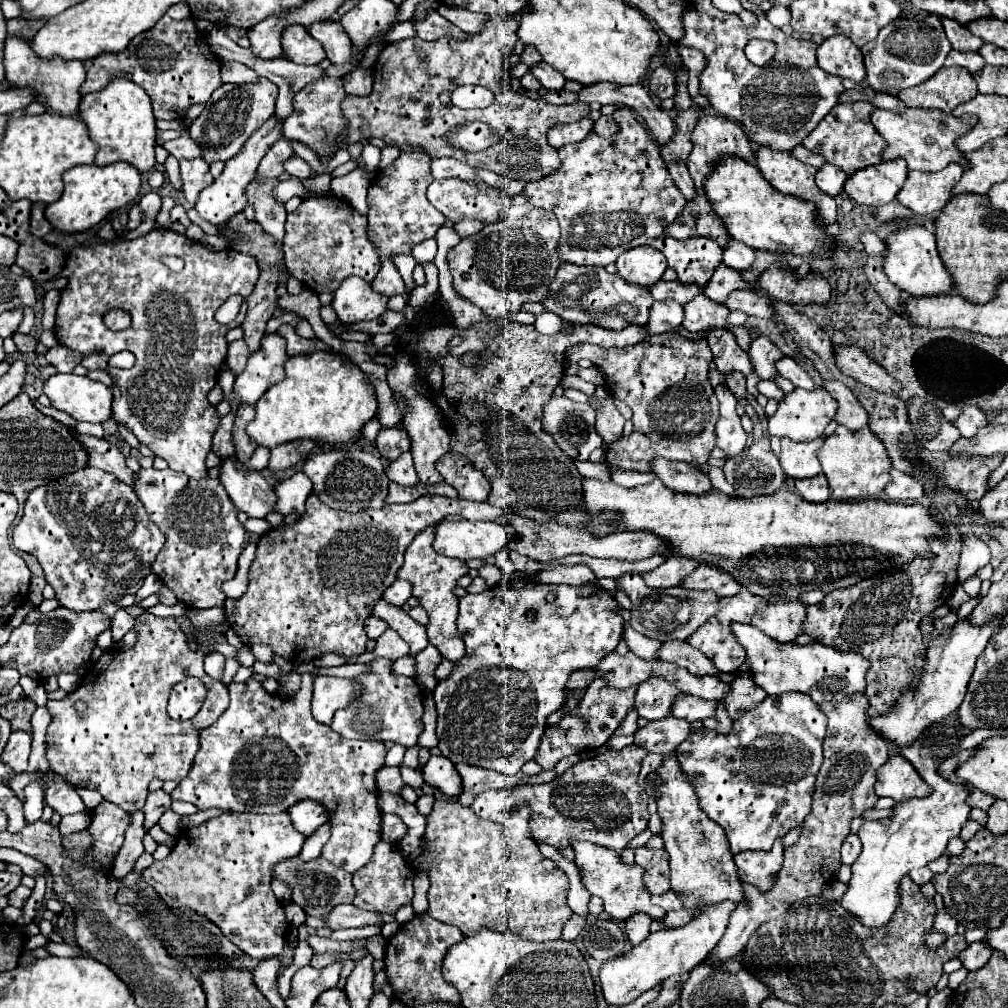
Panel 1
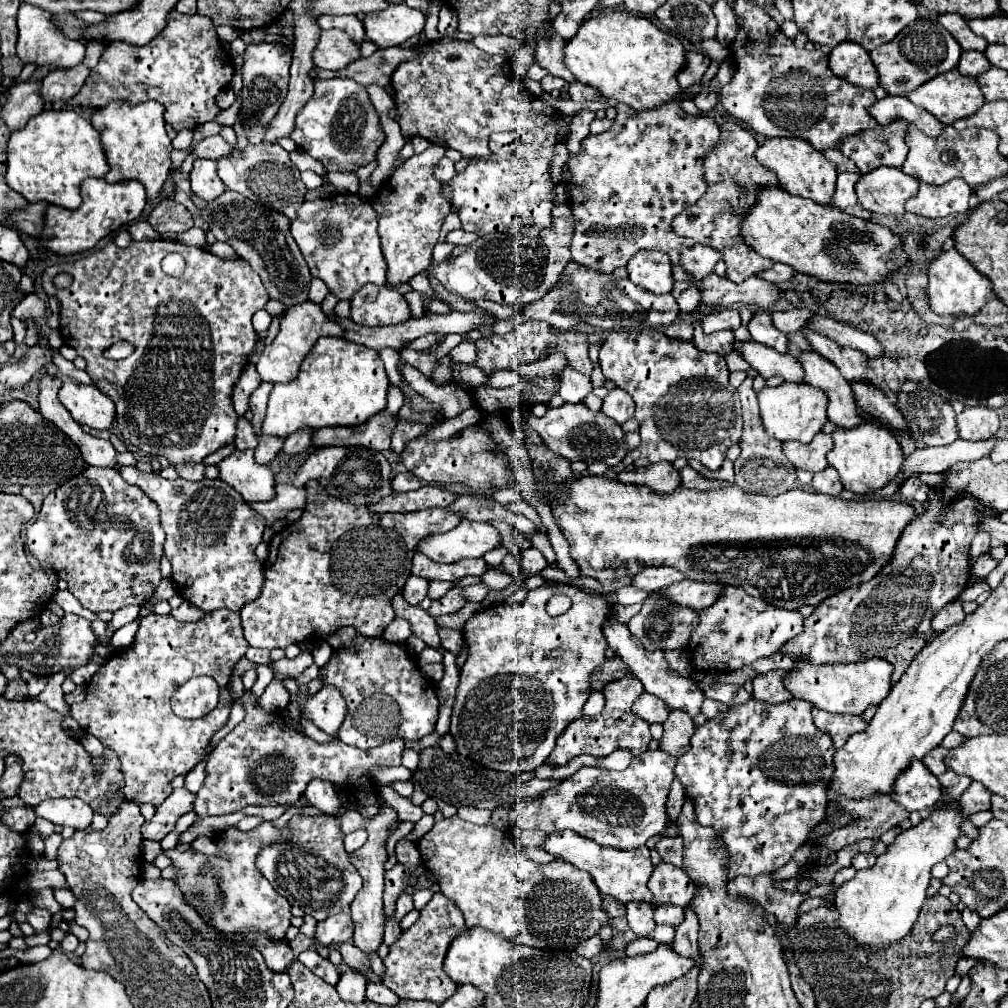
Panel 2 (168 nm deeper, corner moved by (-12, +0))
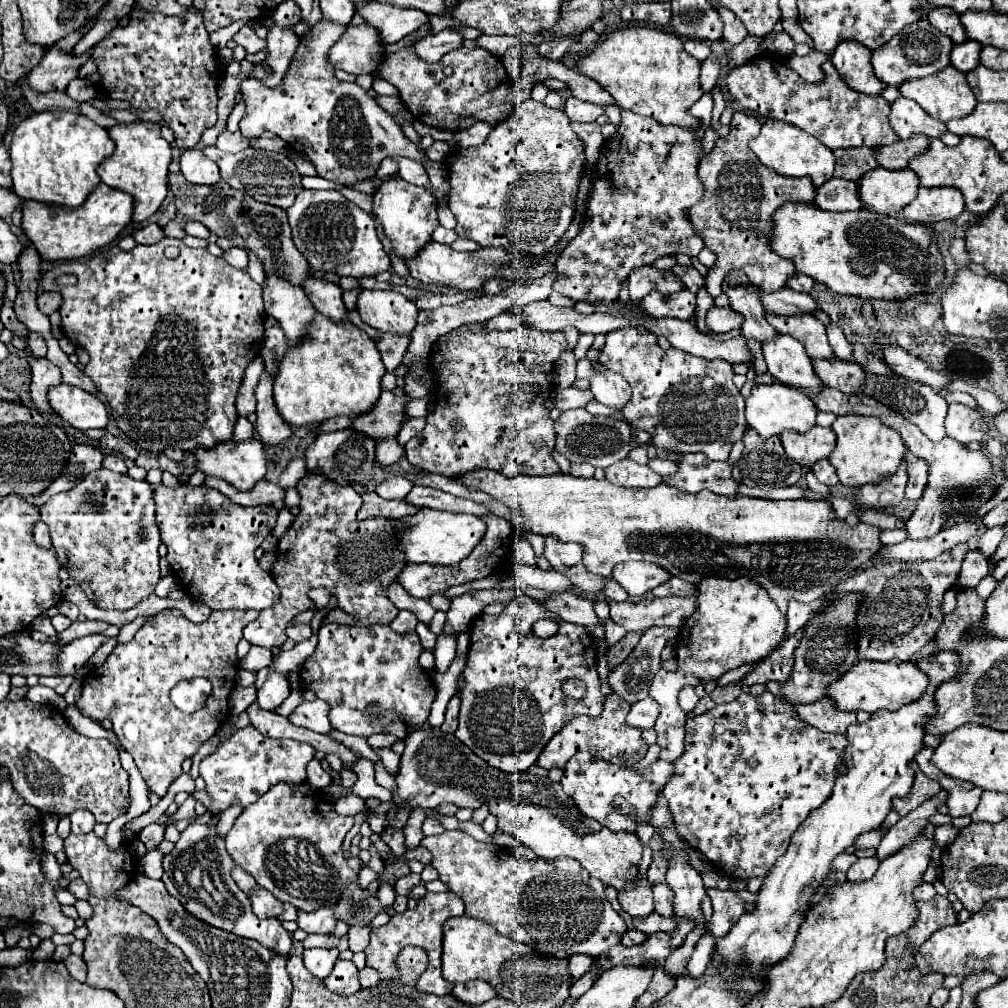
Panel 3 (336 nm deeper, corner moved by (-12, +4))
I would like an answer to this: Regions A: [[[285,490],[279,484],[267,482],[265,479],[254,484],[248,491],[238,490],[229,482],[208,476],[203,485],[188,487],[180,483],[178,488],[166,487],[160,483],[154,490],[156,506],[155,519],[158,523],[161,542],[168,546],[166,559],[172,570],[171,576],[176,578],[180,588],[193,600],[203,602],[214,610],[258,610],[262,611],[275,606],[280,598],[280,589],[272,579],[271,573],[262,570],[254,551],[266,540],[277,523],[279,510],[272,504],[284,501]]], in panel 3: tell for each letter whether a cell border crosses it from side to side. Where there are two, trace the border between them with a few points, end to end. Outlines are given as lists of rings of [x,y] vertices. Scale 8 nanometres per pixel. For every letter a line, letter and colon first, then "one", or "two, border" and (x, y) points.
A: two, border (203, 485), (223, 493), (235, 504), (244, 506), (271, 505)

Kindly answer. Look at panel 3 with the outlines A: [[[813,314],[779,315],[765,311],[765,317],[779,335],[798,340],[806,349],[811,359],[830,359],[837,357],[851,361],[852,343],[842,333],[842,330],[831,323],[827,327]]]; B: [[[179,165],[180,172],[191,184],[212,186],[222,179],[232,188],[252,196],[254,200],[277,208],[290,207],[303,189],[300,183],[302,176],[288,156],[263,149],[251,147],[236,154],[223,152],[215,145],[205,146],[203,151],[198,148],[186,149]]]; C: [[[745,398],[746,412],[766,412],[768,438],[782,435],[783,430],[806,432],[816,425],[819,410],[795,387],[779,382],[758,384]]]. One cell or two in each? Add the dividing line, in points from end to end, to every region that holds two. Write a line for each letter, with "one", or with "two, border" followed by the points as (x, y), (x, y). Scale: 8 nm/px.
A: two, border (827, 327), (826, 337), (835, 356)
B: two, border (203, 151), (217, 165), (221, 178)
C: one

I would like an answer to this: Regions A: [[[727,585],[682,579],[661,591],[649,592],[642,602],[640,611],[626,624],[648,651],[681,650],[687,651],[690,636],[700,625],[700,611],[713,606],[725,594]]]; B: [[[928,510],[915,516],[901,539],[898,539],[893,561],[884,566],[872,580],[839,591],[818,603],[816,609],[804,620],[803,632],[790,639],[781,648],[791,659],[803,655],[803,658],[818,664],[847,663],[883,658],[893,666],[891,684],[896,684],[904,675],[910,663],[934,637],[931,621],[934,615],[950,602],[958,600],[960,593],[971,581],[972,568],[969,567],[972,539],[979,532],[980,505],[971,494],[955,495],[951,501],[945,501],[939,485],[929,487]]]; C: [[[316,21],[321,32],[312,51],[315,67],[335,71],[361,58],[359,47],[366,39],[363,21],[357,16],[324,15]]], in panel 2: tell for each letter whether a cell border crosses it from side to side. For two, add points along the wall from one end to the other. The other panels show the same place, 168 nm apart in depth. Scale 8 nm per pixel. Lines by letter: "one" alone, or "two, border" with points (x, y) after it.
A: two, border (661, 591), (678, 603), (692, 605), (699, 611)
B: one
C: two, border (321, 29), (340, 29), (358, 47)

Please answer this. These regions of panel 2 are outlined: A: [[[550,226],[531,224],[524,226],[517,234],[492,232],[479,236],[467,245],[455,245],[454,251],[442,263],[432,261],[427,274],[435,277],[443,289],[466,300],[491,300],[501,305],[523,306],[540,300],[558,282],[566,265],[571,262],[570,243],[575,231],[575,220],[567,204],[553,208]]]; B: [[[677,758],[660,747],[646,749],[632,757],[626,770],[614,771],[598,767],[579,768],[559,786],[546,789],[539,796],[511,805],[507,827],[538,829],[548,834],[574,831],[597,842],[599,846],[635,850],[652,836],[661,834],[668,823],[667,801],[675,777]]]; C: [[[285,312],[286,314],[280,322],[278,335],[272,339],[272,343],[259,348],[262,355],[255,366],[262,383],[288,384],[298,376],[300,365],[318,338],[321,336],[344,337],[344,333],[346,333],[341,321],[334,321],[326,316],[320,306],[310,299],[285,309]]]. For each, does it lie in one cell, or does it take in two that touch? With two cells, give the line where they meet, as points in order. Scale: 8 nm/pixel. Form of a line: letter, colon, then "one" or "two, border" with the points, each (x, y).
A: one
B: one
C: one

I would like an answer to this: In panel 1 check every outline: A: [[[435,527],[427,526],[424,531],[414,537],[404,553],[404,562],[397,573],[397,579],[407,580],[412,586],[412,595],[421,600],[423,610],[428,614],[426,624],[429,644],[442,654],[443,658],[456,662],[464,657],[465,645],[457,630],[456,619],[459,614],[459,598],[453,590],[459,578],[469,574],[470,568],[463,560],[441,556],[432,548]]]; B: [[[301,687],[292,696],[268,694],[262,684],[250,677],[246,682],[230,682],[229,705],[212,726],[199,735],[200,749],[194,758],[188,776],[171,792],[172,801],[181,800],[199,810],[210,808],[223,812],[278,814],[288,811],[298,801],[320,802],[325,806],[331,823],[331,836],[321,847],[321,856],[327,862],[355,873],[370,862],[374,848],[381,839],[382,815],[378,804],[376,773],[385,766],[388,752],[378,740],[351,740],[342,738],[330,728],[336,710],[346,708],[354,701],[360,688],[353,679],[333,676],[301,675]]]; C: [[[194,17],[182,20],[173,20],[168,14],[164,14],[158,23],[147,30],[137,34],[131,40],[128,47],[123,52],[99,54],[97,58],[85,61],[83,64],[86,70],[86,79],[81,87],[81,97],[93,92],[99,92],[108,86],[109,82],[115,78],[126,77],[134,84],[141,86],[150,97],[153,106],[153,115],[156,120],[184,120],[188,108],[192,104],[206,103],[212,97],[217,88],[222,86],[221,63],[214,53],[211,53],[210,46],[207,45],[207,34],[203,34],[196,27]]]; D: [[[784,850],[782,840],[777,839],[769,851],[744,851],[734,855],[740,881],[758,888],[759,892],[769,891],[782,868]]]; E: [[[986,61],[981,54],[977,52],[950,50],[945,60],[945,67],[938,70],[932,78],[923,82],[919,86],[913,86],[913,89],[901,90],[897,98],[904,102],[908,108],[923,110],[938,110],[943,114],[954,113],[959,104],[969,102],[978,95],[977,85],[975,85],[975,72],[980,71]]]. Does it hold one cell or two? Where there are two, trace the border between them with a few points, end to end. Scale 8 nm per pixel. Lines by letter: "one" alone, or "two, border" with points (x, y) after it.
A: one
B: two, border (313, 677), (309, 702), (310, 712), (317, 721), (328, 725)
C: one
D: one
E: two, border (945, 67), (959, 65), (965, 67), (972, 75)

